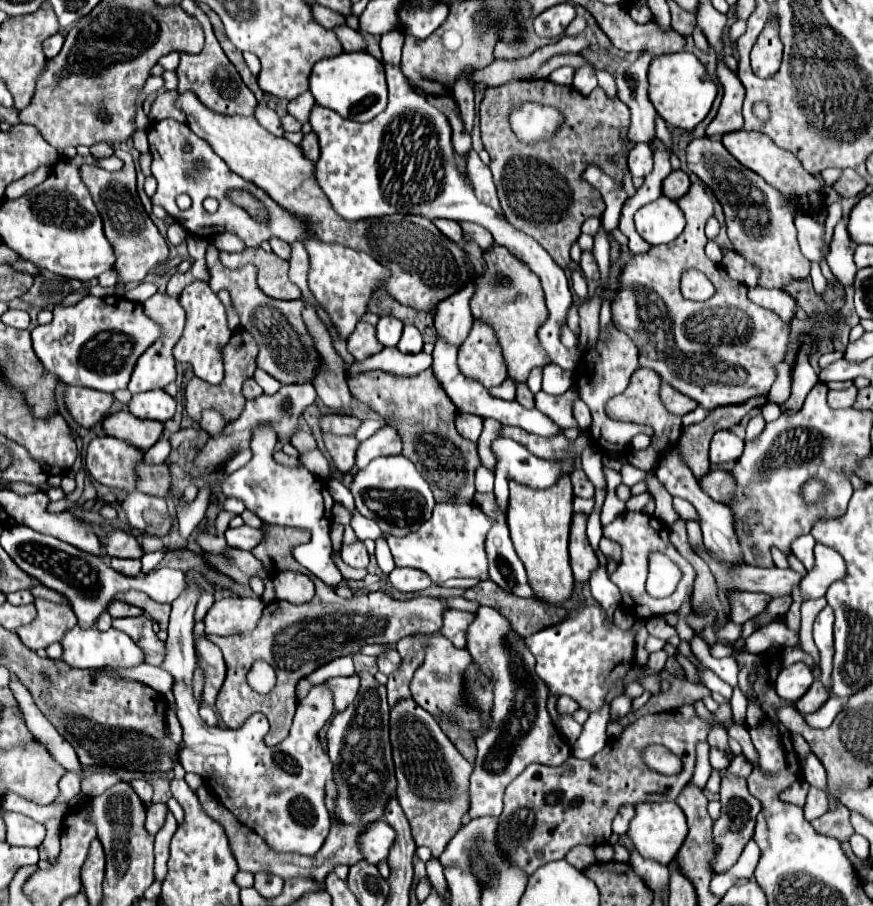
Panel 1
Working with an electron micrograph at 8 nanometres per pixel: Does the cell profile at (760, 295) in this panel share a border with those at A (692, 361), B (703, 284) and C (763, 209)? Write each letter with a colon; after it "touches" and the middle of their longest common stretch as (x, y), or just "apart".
A: touches (765, 308)
B: apart
C: touches (770, 288)

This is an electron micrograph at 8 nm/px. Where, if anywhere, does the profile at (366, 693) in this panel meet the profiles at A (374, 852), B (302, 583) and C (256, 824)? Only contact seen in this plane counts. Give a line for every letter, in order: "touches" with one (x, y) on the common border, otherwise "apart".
A: touches (374, 821)
B: apart
C: touches (331, 763)

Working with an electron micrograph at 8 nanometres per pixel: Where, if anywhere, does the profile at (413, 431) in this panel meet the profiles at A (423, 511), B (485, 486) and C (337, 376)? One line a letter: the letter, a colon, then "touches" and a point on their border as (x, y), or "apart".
A: touches (420, 475)
B: touches (474, 478)
C: touches (347, 383)

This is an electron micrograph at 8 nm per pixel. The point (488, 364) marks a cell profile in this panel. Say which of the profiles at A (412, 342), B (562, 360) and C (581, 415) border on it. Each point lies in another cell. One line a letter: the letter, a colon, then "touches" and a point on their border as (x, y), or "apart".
A: apart
B: apart
C: apart

